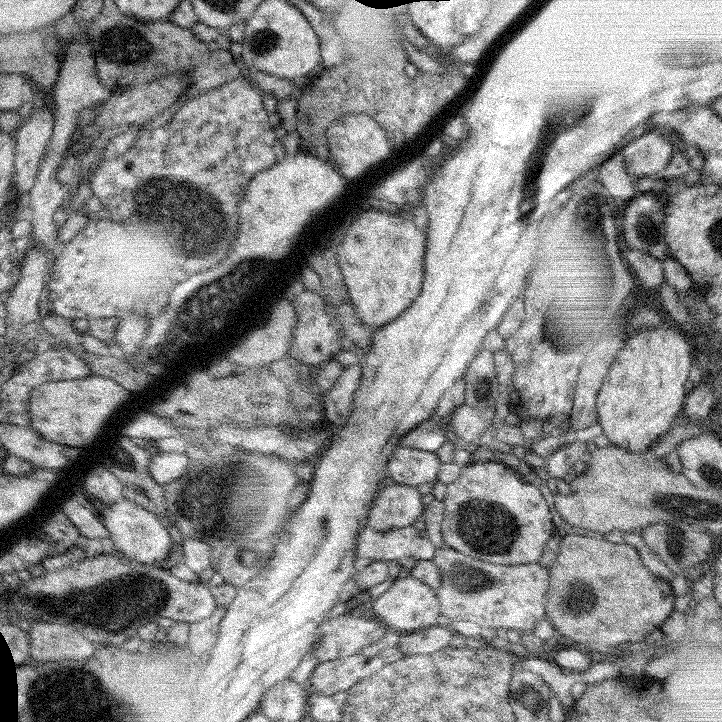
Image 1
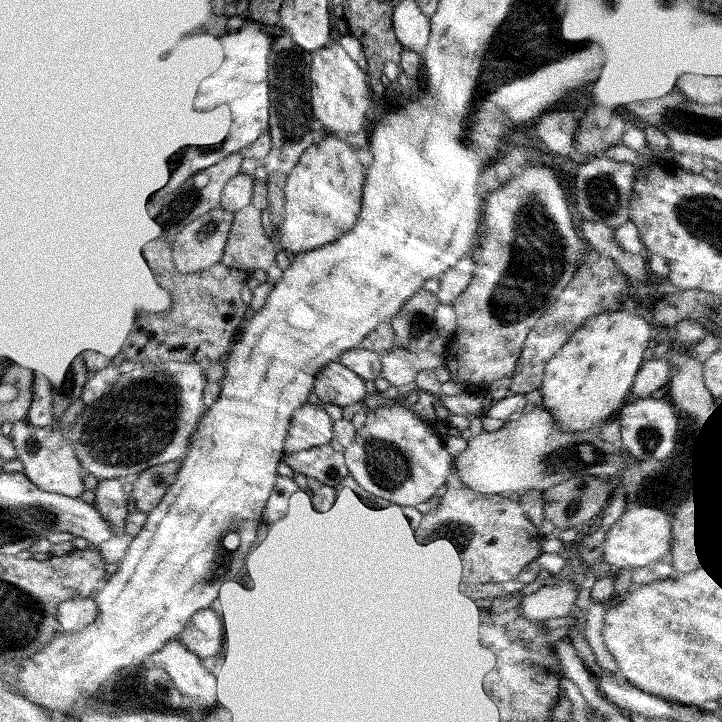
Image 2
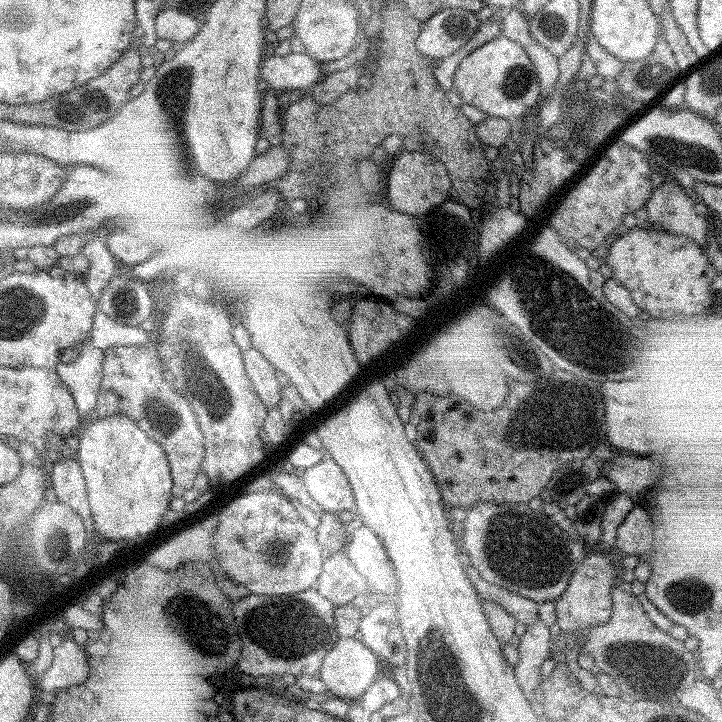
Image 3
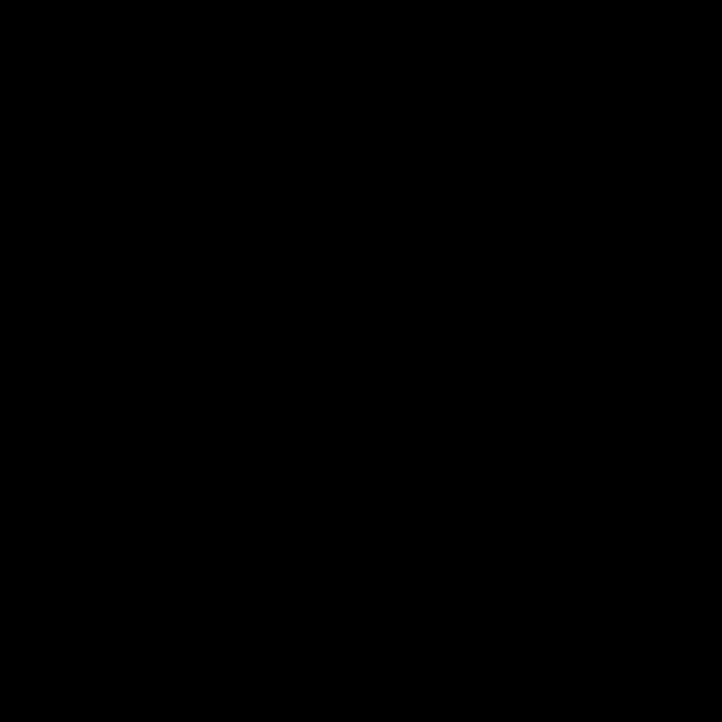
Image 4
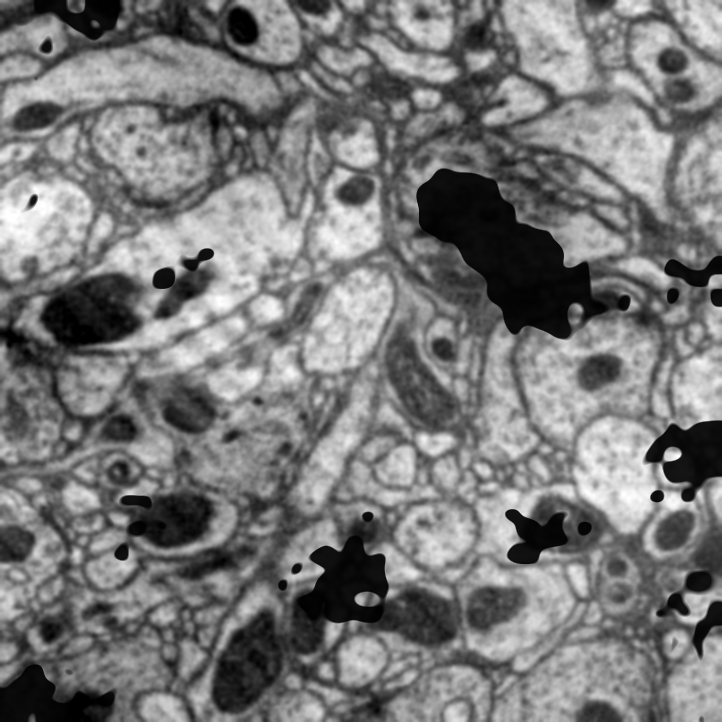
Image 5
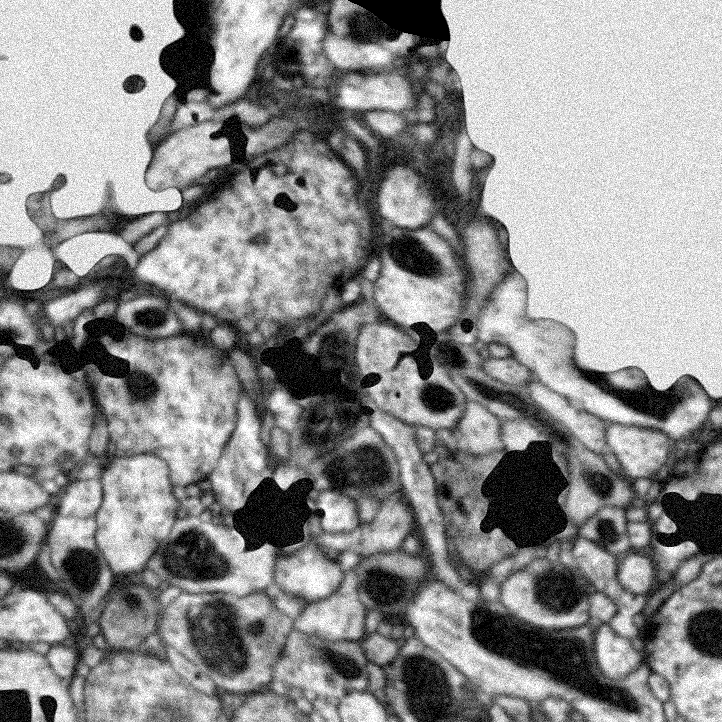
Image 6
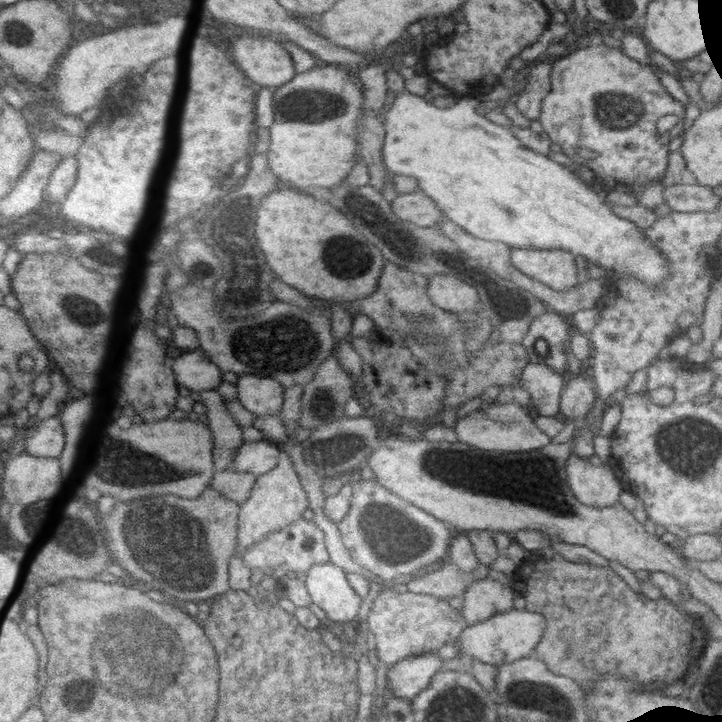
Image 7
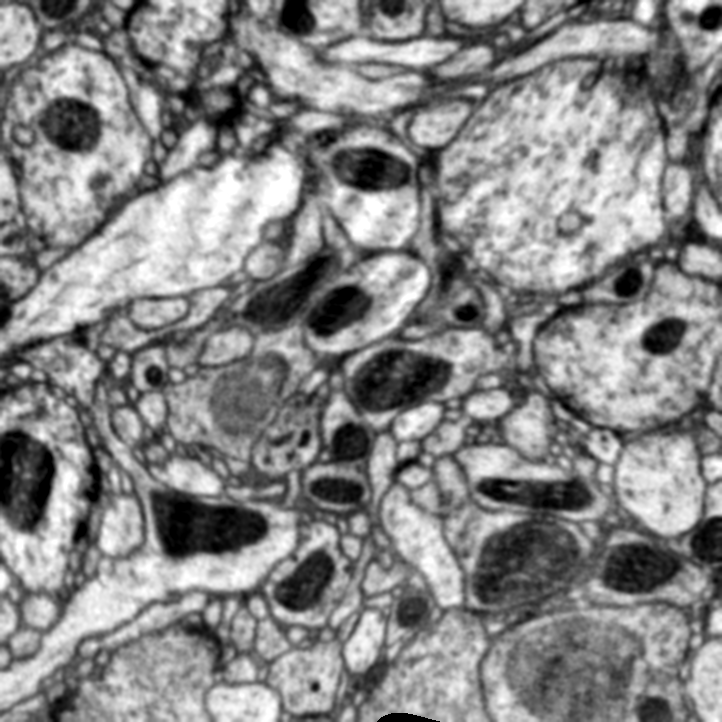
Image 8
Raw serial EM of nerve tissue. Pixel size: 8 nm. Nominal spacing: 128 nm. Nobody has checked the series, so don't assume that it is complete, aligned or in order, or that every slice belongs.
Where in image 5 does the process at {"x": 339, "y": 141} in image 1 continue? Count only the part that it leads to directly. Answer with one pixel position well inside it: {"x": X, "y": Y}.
{"x": 354, "y": 143}

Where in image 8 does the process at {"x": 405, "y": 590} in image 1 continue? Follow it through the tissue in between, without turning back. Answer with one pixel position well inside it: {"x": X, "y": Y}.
{"x": 360, "y": 652}

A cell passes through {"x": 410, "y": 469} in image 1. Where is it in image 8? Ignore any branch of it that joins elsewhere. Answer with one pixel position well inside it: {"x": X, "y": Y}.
{"x": 414, "y": 424}

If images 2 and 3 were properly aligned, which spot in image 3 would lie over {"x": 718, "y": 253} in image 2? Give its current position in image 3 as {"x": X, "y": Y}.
{"x": 13, "y": 335}

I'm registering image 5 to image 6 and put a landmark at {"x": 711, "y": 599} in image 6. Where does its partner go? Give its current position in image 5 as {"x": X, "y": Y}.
{"x": 4, "y": 521}

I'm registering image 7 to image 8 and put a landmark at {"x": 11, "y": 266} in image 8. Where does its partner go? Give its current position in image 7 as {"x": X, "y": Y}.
{"x": 692, "y": 223}

